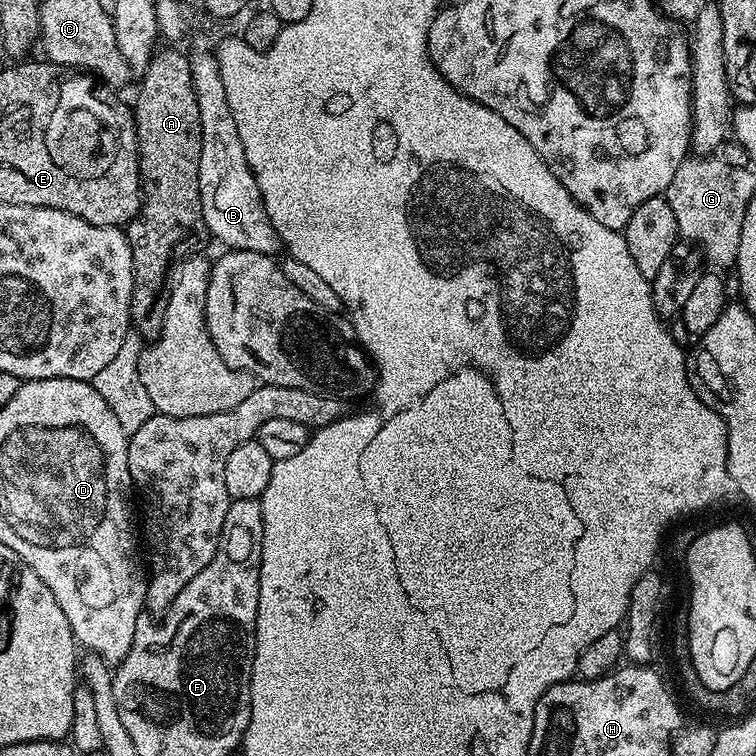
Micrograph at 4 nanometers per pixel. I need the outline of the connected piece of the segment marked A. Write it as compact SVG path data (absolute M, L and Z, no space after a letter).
M176 46L164 47L153 55L144 69L136 108L134 104L142 203L136 217L128 221L126 231L132 251L132 273L136 279L132 287L132 324L144 338L155 338L162 330L164 313L161 305L156 305L156 299L160 291L161 296L165 291L174 261L189 251L188 244L196 244L208 236L198 190L202 121L198 119L198 98L194 94L190 62Z

